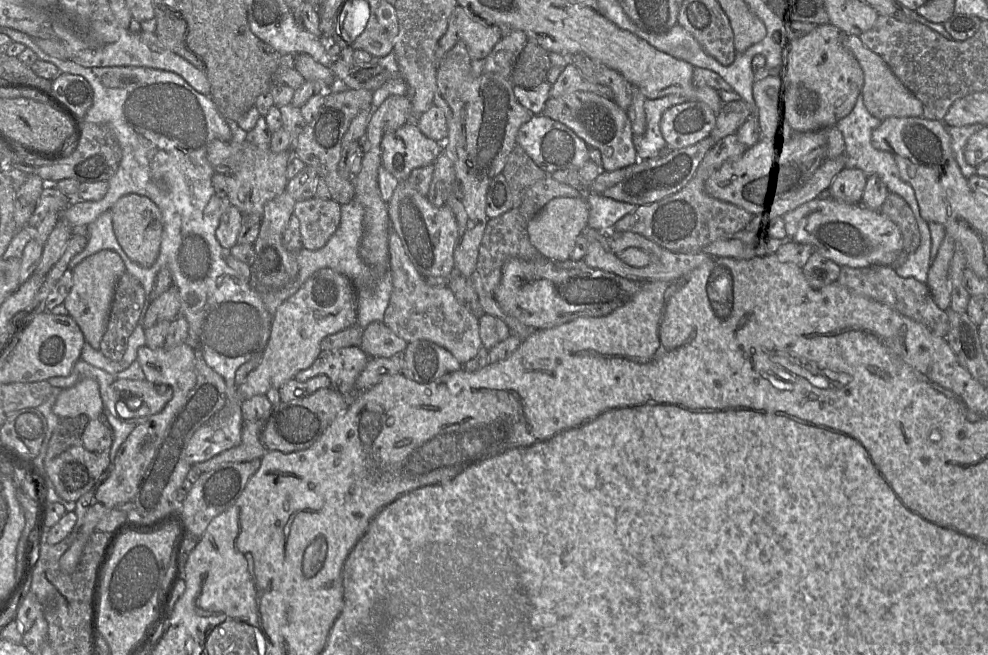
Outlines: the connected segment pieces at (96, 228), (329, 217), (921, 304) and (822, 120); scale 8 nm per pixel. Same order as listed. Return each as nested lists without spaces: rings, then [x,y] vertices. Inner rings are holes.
[[[111,211],[102,213],[95,221],[88,224],[88,243],[84,250],[74,256],[68,268],[73,270],[80,262],[100,250],[122,250],[114,232]]]
[[[313,197],[295,204],[293,214],[300,221],[303,248],[318,250],[336,232],[341,218],[341,205],[333,199]]]
[[[874,265],[863,268],[842,266],[838,283],[851,292],[883,304],[923,325],[937,336],[946,338],[949,330],[947,312],[935,303],[926,283],[898,276],[892,266]]]
[[[831,23],[818,25],[809,34],[789,38],[778,52],[775,77],[780,85],[785,109],[793,116],[801,133],[826,130],[835,126],[854,108],[864,86],[864,72],[858,60],[843,46],[842,31]]]

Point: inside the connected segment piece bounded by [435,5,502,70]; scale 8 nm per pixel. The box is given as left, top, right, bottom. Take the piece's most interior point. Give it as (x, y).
(480, 37)

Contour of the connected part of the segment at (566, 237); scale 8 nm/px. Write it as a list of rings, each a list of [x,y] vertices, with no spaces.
[[[584,194],[577,197],[553,198],[528,222],[529,240],[541,256],[548,260],[570,260],[576,239],[588,226],[588,217],[589,207]]]

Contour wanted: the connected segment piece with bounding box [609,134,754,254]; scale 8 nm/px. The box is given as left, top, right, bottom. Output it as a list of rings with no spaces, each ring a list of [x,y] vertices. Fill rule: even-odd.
[[[736,134],[719,140],[704,155],[693,178],[681,191],[654,203],[638,206],[618,220],[609,233],[640,234],[673,253],[681,254],[697,254],[717,240],[732,238],[751,223],[754,215],[734,204],[710,196],[705,190],[705,182],[724,163],[740,157],[746,149]]]

